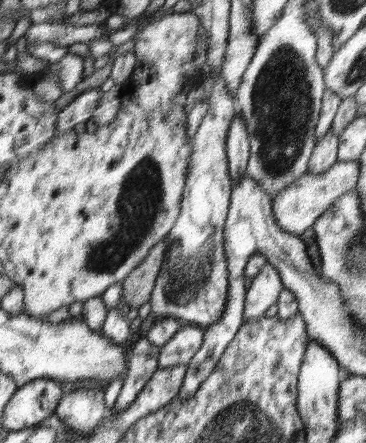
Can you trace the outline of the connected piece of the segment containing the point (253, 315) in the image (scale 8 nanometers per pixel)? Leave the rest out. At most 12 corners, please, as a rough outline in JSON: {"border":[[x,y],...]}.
{"border":[[267,261],[246,290],[243,320],[278,301],[278,270]]}

